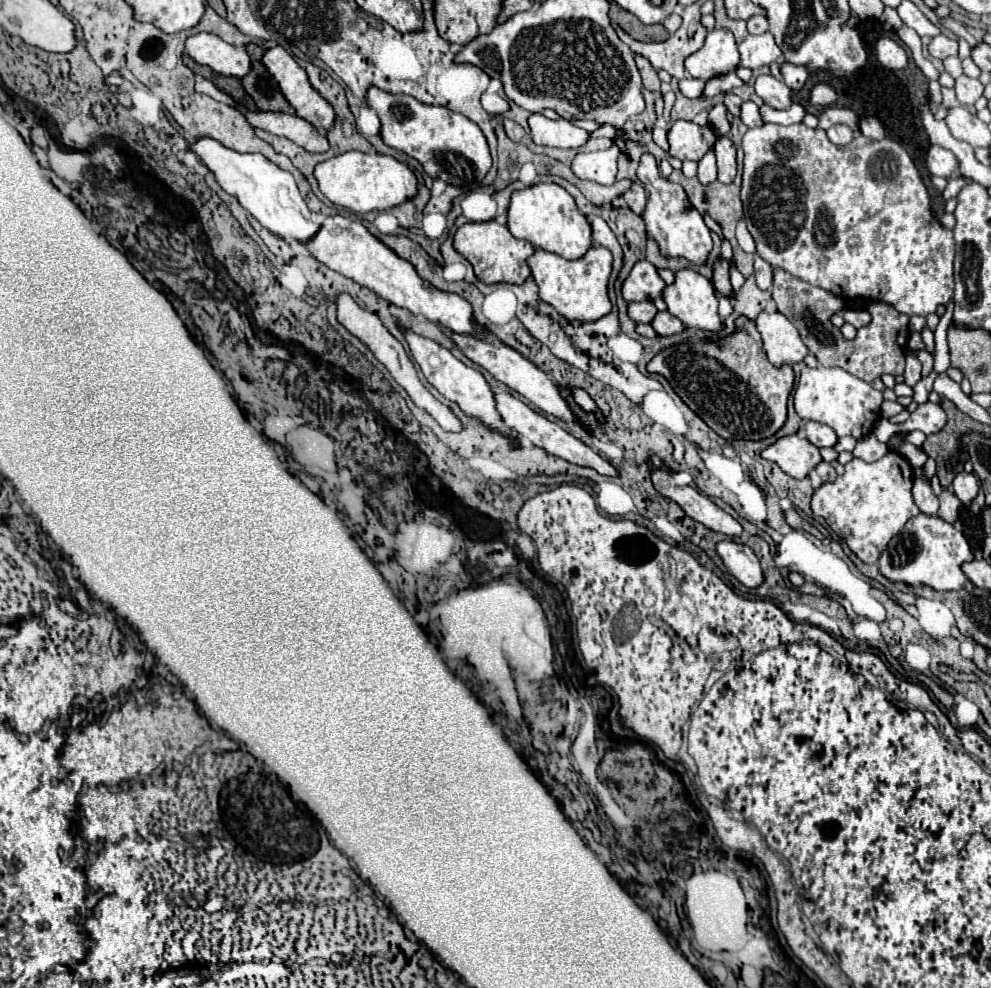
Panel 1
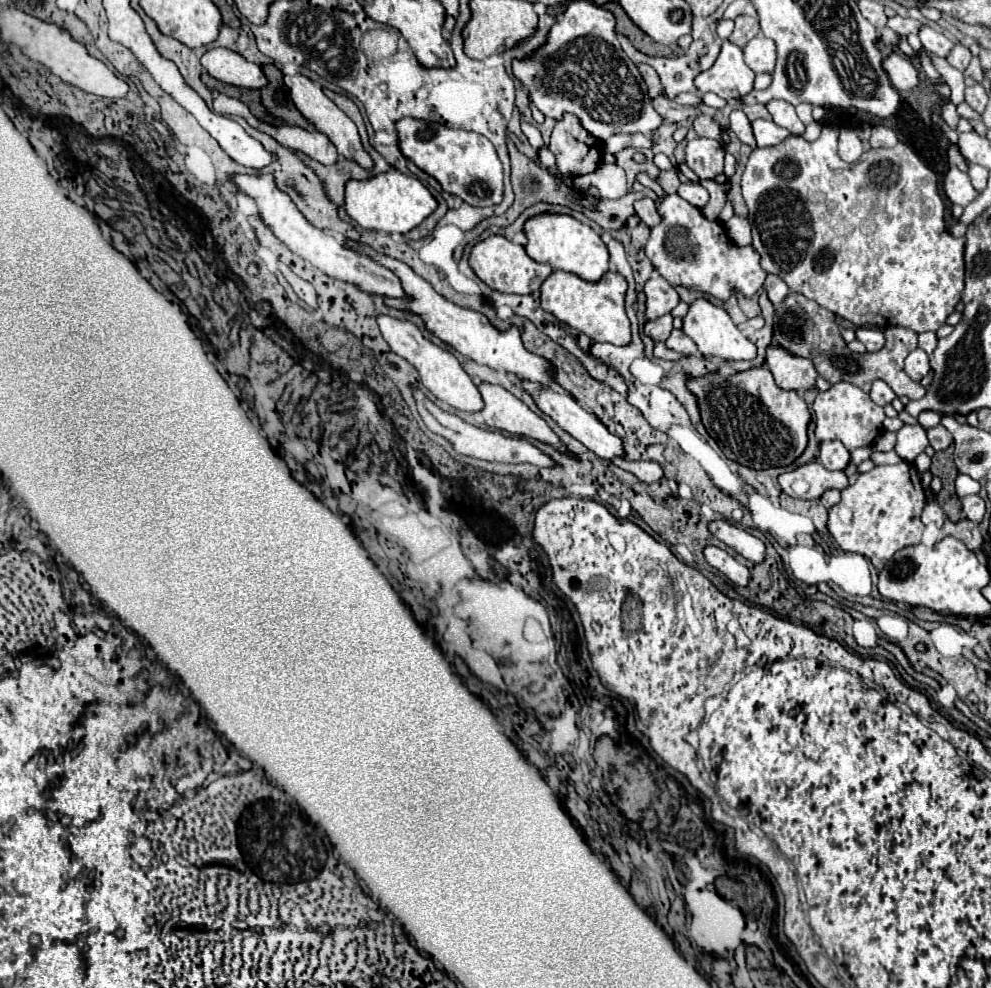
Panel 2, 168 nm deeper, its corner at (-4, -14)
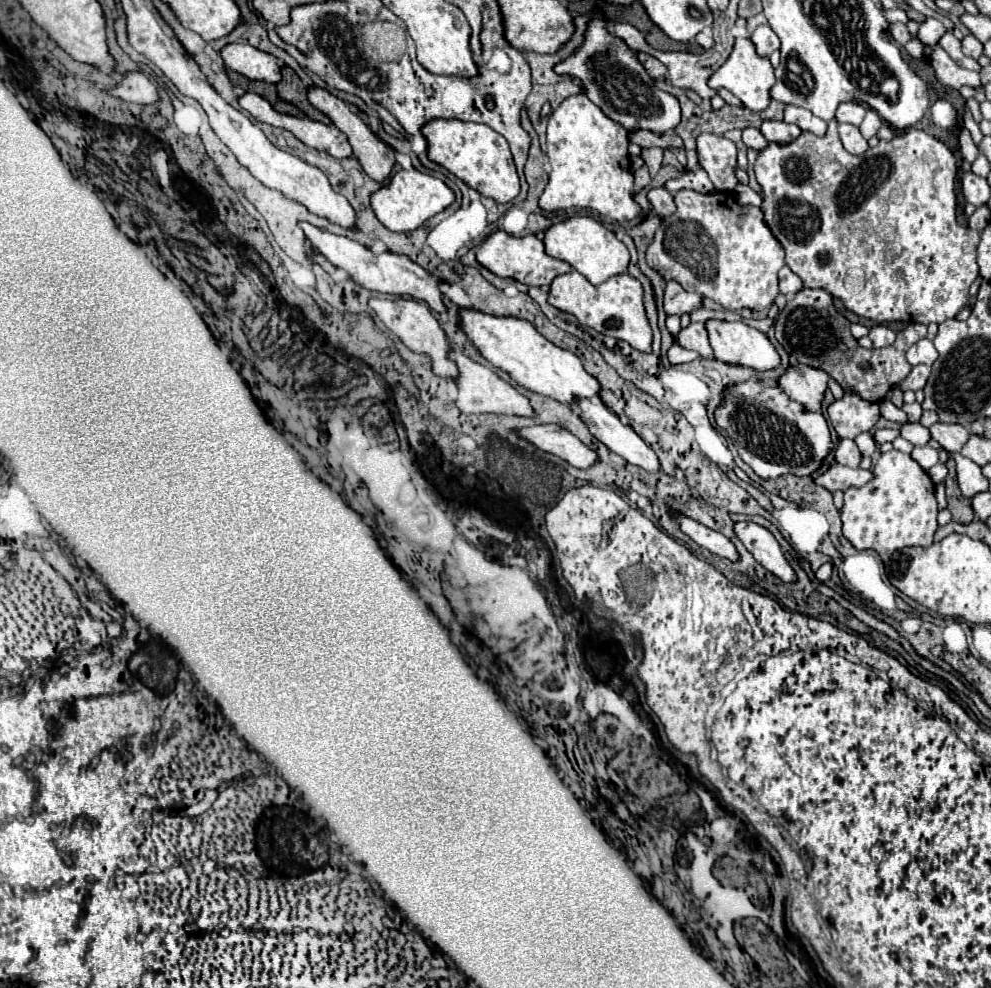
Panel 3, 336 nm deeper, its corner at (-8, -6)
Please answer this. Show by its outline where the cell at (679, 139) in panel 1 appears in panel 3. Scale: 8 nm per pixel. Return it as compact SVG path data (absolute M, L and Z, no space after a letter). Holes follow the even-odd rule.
M701 133L697 137L699 165L707 171L717 191L733 191L737 177L733 173L737 165L737 149L731 139L713 133Z

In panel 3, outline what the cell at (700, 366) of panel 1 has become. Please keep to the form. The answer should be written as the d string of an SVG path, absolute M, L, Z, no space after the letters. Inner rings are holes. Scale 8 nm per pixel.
M745 381L725 387L721 393L721 405L715 409L715 421L735 443L739 457L765 479L775 479L787 473L801 477L811 475L831 451L825 417L819 411L805 411L799 403L793 403L779 385Z

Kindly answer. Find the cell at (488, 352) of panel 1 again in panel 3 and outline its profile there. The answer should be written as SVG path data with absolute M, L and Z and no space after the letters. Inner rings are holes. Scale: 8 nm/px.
M599 397L577 399L577 403L571 403L571 409L579 411L579 417L581 417L581 421L589 427L591 435L593 435L599 443L603 443L609 451L621 455L621 457L627 459L631 465L643 467L645 471L659 471L659 469L661 469L659 459L657 459L657 455L651 451L651 447L649 447L629 425L623 425L623 423L619 421L619 417L617 417L611 409L607 409Z

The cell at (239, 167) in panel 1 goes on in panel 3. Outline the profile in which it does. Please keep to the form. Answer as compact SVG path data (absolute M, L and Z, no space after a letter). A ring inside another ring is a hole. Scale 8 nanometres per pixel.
M301 221L301 229L307 237L307 241L321 253L325 255L335 267L347 271L351 275L351 279L369 289L369 291L377 291L377 293L387 293L387 295L407 295L407 297L413 297L413 299L419 299L419 301L425 301L433 311L437 313L443 313L445 307L443 307L443 297L441 297L441 289L439 289L439 281L429 275L421 265L417 265L415 261L411 261L409 257L405 255L397 255L397 253L391 253L391 251L385 251L381 255L375 255L369 247L345 237L345 235L335 235L335 233L329 233L327 229L321 229L321 227L315 227L307 221Z

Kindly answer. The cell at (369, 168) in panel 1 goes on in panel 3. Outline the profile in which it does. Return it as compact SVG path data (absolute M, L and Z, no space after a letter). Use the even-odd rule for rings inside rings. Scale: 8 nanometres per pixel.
M417 169L411 171L397 171L387 185L383 185L379 191L371 195L371 207L377 215L377 219L391 231L413 231L421 227L429 217L443 211L447 205L451 205L455 199L453 191L437 177L421 173Z

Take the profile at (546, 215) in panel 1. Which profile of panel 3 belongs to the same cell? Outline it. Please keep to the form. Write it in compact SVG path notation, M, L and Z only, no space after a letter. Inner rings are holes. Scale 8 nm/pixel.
M571 217L561 223L551 225L545 231L543 243L545 243L547 255L569 263L573 269L583 273L593 285L599 285L613 275L625 273L627 263L629 263L627 247L615 237L613 231L605 229L599 221L595 221L591 217Z

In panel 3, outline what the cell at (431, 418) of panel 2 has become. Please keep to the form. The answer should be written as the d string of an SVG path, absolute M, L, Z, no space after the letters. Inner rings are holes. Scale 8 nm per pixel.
M559 425L523 427L521 431L517 431L517 435L521 435L521 439L529 439L529 443L533 443L537 449L557 455L579 469L587 469L597 461L595 451L591 451L575 435Z

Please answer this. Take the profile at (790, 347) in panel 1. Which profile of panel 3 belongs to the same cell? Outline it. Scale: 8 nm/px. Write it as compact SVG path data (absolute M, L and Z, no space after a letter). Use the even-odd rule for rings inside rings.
M791 365L781 377L779 387L797 403L803 403L807 411L819 411L821 409L821 397L827 389L825 371L809 367L809 365Z

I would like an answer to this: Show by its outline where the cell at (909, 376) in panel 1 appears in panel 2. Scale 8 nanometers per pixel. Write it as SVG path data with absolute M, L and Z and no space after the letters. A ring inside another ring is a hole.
M915 349L907 355L905 359L905 373L913 379L913 381L921 381L923 375L929 373L929 355L923 349Z

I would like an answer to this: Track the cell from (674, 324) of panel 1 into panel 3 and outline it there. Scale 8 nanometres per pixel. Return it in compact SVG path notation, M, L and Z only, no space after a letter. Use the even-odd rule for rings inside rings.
M691 323L689 327L683 327L677 335L677 343L685 349L697 351L701 357L713 357L713 349L709 345L703 323Z

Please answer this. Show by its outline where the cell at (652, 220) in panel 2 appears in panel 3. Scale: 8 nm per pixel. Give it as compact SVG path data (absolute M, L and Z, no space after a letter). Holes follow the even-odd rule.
M663 187L651 189L651 191L647 193L647 199L649 199L653 211L655 211L657 215L661 215L661 217L669 217L669 215L673 215L675 209L677 209L675 203L673 203L673 195L671 195L667 189L663 189Z

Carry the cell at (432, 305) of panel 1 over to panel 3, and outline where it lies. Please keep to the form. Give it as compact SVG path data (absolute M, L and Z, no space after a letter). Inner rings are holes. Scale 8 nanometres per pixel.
M459 309L459 327L481 351L481 355L497 369L511 375L511 379L529 391L557 399L559 403L571 403L575 397L593 397L599 393L599 383L591 377L577 355L549 343L537 329L517 317L497 317L477 309Z

